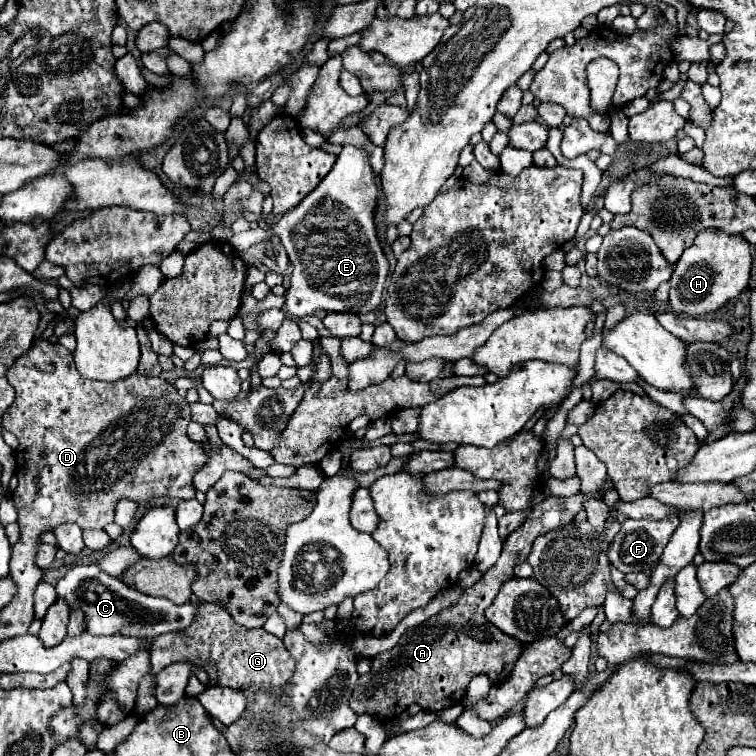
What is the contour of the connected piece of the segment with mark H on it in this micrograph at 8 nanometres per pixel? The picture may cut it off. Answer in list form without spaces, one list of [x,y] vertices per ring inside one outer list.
[[[705,229],[695,237],[693,245],[683,251],[673,269],[673,275],[669,279],[669,307],[673,313],[685,313],[689,317],[713,313],[747,287],[749,273],[751,249],[743,235],[729,235],[719,229]]]

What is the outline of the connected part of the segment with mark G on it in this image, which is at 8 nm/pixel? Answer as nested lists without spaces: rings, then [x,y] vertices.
[[[203,603],[193,619],[193,623],[183,631],[173,631],[159,635],[151,645],[151,669],[139,683],[139,695],[137,695],[137,707],[135,713],[145,715],[153,711],[159,703],[155,699],[155,675],[175,661],[193,661],[197,665],[203,665],[201,661],[217,661],[217,683],[227,687],[239,687],[247,689],[249,701],[253,699],[253,693],[261,687],[273,687],[279,689],[281,683],[285,683],[295,667],[295,661],[291,661],[291,655],[283,647],[283,641],[271,633],[261,629],[245,629],[239,627],[227,611],[223,611],[215,603]]]

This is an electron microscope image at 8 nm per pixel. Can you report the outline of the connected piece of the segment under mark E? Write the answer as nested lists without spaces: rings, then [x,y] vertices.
[[[343,145],[337,163],[327,173],[327,177],[319,183],[303,203],[287,211],[273,227],[273,233],[281,239],[287,249],[289,261],[293,265],[293,273],[289,279],[289,289],[285,295],[285,309],[291,317],[305,317],[313,315],[313,311],[343,311],[343,313],[367,313],[377,309],[383,295],[383,285],[387,279],[389,263],[381,251],[375,223],[373,223],[373,209],[377,199],[377,187],[373,181],[373,171],[367,159],[367,153],[353,147]]]

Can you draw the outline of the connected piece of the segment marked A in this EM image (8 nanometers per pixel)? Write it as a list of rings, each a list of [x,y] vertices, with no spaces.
[[[607,479],[597,493],[579,491],[571,497],[547,497],[543,503],[535,505],[529,519],[505,539],[499,561],[483,575],[479,585],[465,589],[455,605],[439,611],[425,623],[407,629],[391,651],[373,657],[373,677],[359,677],[359,683],[351,695],[351,709],[355,709],[357,715],[369,713],[379,719],[395,719],[411,703],[419,703],[425,711],[437,713],[445,707],[451,707],[453,703],[461,703],[463,689],[467,689],[467,683],[475,675],[487,675],[495,685],[503,683],[503,679],[511,675],[517,659],[521,657],[523,645],[517,639],[489,625],[483,615],[485,607],[493,603],[501,585],[515,577],[515,565],[519,561],[527,561],[531,545],[539,535],[545,535],[549,531],[555,531],[557,527],[571,523],[575,515],[583,509],[583,503],[587,499],[595,499],[595,495],[603,497],[611,489],[615,489],[613,481]]]

